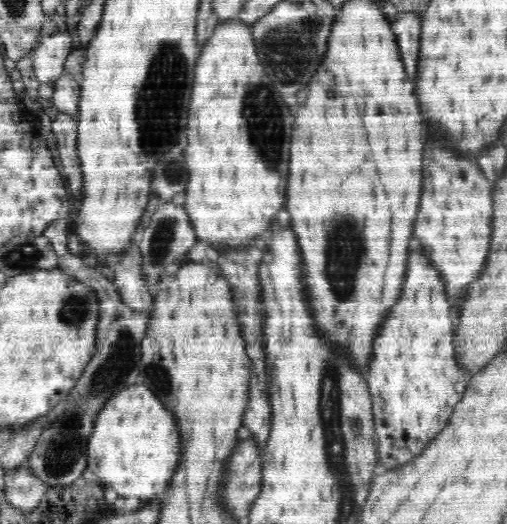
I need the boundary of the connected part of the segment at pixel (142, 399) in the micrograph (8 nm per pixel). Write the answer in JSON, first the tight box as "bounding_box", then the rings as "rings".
{"bounding_box":[87,384,180,499],"rings":[[[144,384],[129,385],[108,399],[95,420],[88,441],[87,468],[98,478],[102,489],[113,488],[118,497],[156,499],[163,496],[172,482],[172,474],[180,462],[180,429],[164,403]]]}

